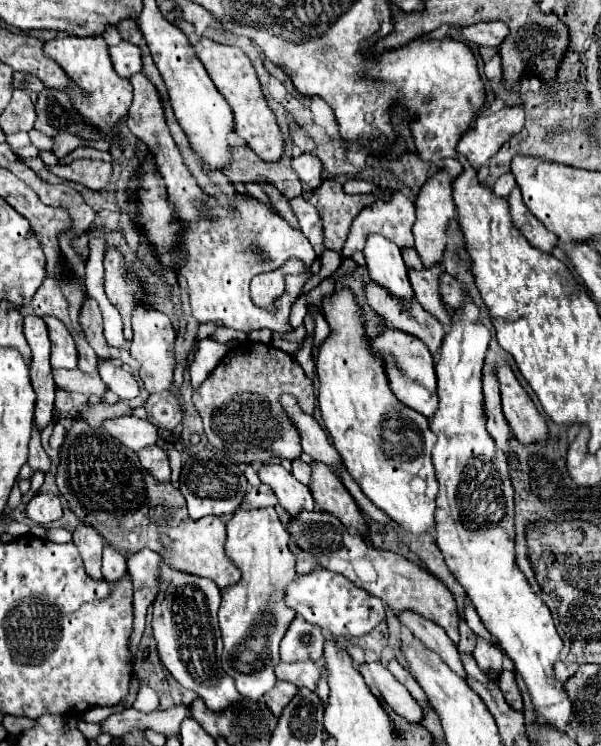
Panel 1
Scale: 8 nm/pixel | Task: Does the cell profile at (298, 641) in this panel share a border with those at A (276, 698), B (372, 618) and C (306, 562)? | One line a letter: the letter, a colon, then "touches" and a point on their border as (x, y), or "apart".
A: apart
B: touches (311, 623)
C: apart

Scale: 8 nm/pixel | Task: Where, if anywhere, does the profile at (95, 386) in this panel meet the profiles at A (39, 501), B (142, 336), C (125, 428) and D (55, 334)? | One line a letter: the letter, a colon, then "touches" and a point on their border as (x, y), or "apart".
A: apart
B: apart
C: apart
D: touches (64, 369)

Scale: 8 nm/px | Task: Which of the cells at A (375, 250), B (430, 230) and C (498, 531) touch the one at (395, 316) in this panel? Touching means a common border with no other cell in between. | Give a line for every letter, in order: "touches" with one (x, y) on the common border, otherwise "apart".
A: touches (388, 291)
B: apart
C: touches (441, 342)

